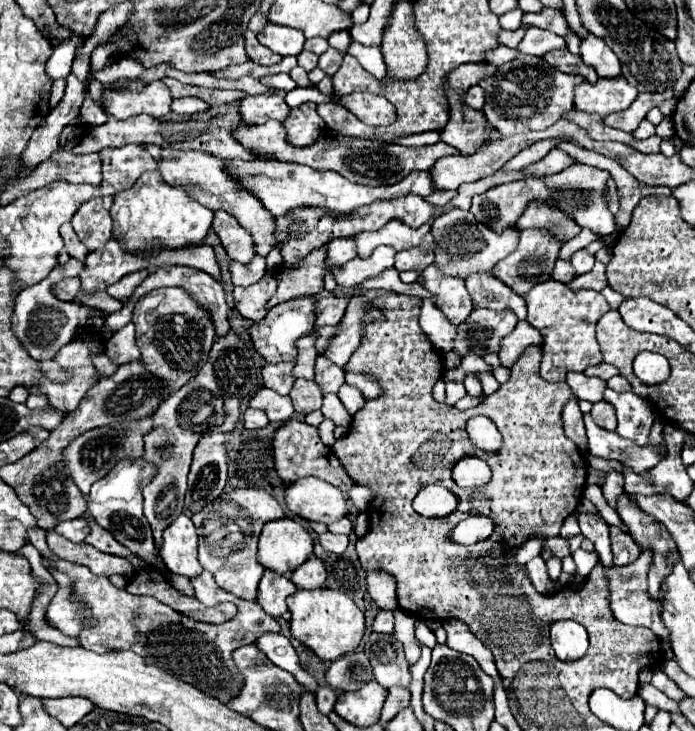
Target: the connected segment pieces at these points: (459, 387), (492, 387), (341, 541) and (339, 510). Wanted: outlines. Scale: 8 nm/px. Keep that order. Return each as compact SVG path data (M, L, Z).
M446 382L446 404L456 404L462 396L466 396L464 384L458 384L458 382Z
M482 372L482 374L478 374L478 378L480 378L480 382L482 382L482 388L484 388L484 394L488 396L488 394L494 394L498 388L500 388L500 382L490 374L490 372Z
M324 532L318 536L320 544L324 550L328 552L334 552L334 554L342 554L348 546L348 536L342 536L342 534L332 534L332 532Z
M300 478L286 488L286 506L304 520L332 524L346 516L350 500L320 478Z

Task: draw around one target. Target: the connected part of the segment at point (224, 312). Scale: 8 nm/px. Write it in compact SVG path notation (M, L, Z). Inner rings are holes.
M166 266L166 268L158 268L154 274L150 274L134 292L134 298L128 302L128 306L132 308L136 304L136 300L144 294L148 294L150 290L156 288L184 288L190 298L194 298L196 302L200 302L200 306L204 306L204 310L208 310L212 314L214 320L214 328L216 328L216 336L224 336L230 330L228 324L228 306L224 300L224 288L222 284L212 278L206 272L200 272L196 268L188 268L188 266Z

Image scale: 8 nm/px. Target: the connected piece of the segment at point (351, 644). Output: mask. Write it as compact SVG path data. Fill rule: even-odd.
M318 588L318 590L298 590L288 600L290 632L292 636L314 650L320 660L336 660L348 652L354 652L364 636L364 614L344 592Z

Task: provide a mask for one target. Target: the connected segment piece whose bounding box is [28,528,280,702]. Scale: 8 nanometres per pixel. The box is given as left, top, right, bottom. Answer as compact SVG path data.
M42 528L28 530L28 540L38 548L42 556L50 558L60 572L66 572L74 580L76 596L86 606L90 606L90 612L98 622L96 626L88 626L82 630L78 638L80 646L94 652L134 650L136 654L144 656L150 664L154 660L154 666L170 674L176 674L176 678L196 686L198 690L204 690L204 694L220 702L236 698L236 694L240 694L240 686L244 684L244 676L236 668L232 652L244 644L256 642L256 638L264 636L266 632L280 632L280 624L274 618L270 618L260 608L258 602L236 598L234 604L238 606L238 614L232 622L224 624L194 622L184 614L178 614L170 606L160 604L156 598L132 596L124 588L116 588L108 578L94 576L86 566L78 566L56 558L46 544L46 532Z

